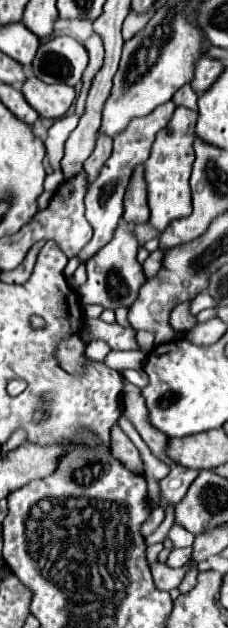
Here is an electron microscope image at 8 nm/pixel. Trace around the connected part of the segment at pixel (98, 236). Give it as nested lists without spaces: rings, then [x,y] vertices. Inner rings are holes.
[[[170,100],[170,102],[162,104],[162,106],[158,106],[152,114],[148,114],[148,116],[144,116],[144,118],[132,118],[130,124],[126,126],[126,130],[114,136],[114,150],[112,150],[110,158],[104,162],[98,178],[88,186],[88,192],[86,192],[86,198],[84,198],[86,220],[88,220],[90,226],[94,228],[94,236],[92,236],[92,240],[86,244],[86,248],[78,254],[80,260],[86,262],[86,258],[94,256],[102,246],[106,246],[106,244],[112,240],[114,230],[116,230],[116,226],[118,226],[118,220],[122,218],[122,212],[124,212],[122,200],[124,200],[124,192],[126,192],[126,186],[128,186],[128,182],[130,182],[130,176],[132,176],[134,168],[148,158],[156,132],[162,130],[162,128],[168,124],[168,120],[172,118],[174,108],[176,108],[174,102]]]

